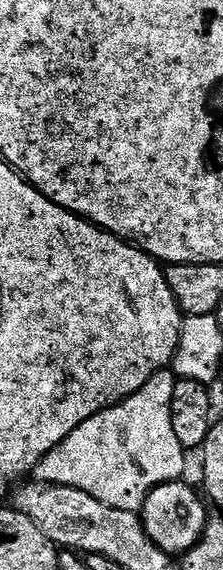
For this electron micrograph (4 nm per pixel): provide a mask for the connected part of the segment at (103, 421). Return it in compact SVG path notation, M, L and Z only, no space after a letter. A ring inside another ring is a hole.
M170 370L157 372L127 400L105 408L100 414L88 418L88 422L80 422L80 426L76 426L76 430L72 430L72 434L68 434L68 438L60 442L60 446L52 449L37 464L32 473L33 479L46 485L79 488L116 510L141 513L142 504L151 490L159 488L161 484L181 481L182 471L186 468L188 452L180 444L176 430L173 429L173 412L170 409L175 383L176 376L173 376Z

